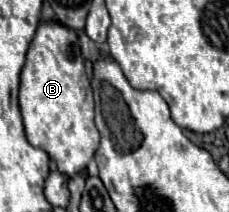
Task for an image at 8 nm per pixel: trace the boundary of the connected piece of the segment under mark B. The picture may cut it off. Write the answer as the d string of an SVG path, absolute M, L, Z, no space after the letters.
M42 21L38 25L38 31L30 43L26 63L20 75L20 109L22 109L28 143L34 147L42 147L50 155L50 159L56 161L58 171L62 175L72 179L88 167L88 163L94 159L94 153L100 145L100 133L94 125L92 89L84 73L84 59L80 55L78 35L74 29L68 29L58 21L48 21L48 23Z

